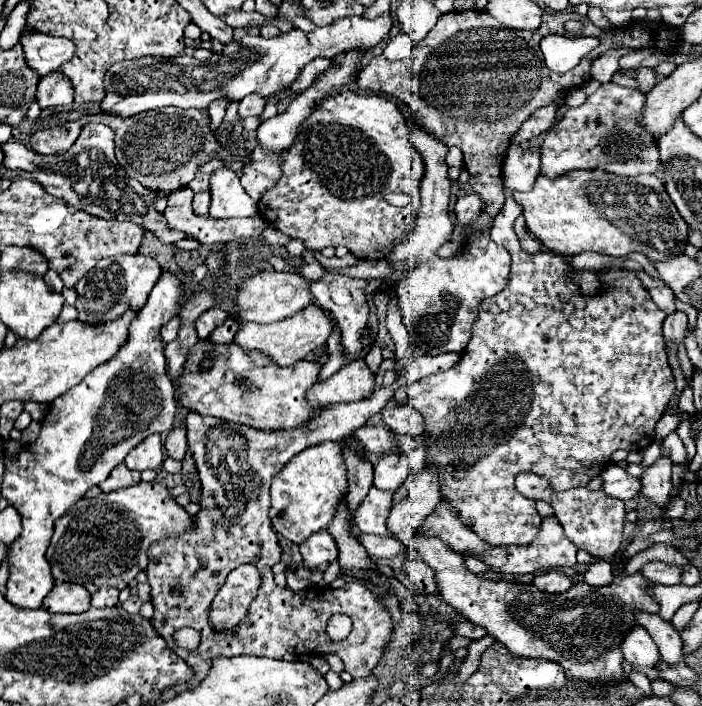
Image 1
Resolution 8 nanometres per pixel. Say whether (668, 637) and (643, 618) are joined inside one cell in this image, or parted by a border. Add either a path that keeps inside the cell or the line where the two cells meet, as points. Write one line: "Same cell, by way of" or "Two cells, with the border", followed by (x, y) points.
Same cell, by way of (656, 630)

